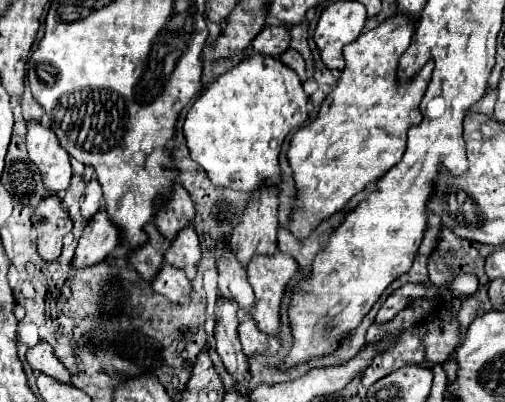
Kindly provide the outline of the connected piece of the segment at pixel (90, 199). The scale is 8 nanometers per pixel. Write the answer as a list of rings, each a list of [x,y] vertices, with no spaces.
[[[92,179],[88,185],[86,185],[86,191],[84,191],[84,197],[82,197],[82,215],[86,221],[90,221],[98,209],[102,207],[102,189],[100,189],[100,183],[96,179]]]

